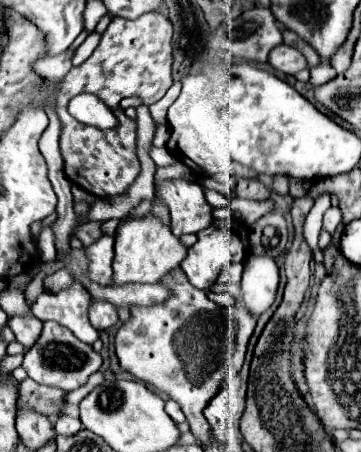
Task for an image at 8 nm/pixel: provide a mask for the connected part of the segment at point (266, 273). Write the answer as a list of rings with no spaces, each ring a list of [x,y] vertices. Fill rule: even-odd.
[[[250,254],[244,260],[246,268],[242,276],[242,304],[256,318],[272,306],[278,290],[278,266],[271,259]]]

